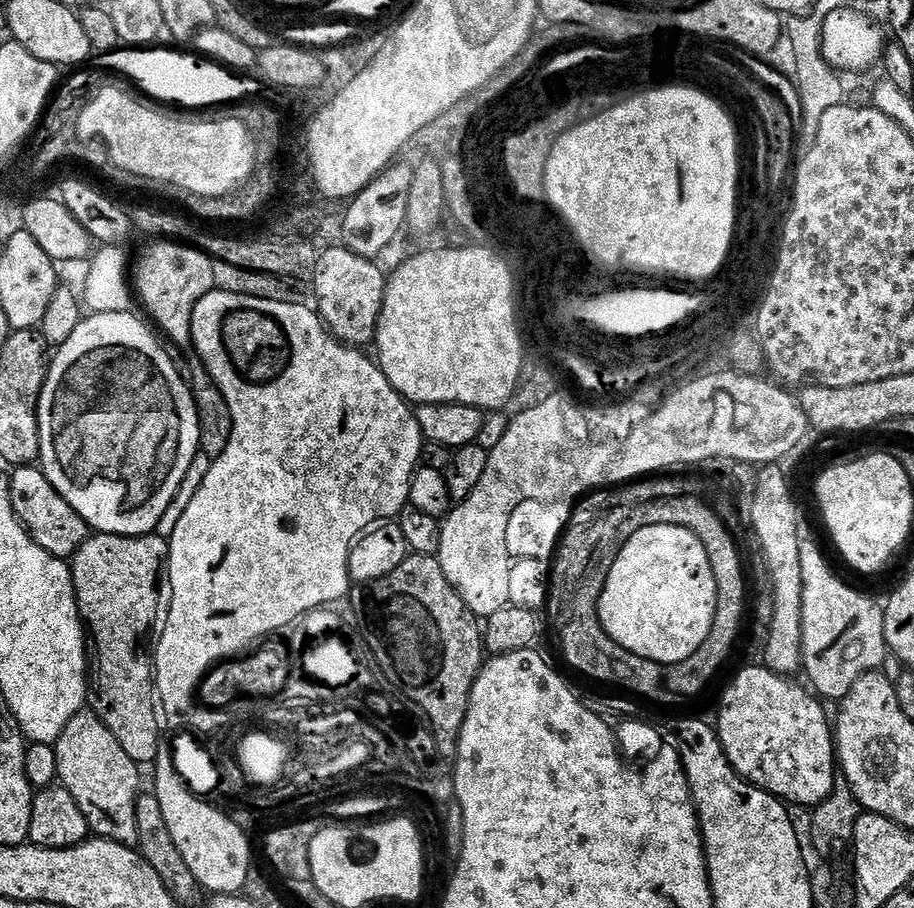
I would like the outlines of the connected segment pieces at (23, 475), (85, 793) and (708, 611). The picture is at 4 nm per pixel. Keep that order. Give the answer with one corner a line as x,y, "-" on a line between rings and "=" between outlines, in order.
39,466
12,468
8,485
10,486
10,502
14,506
14,514
22,522
22,526
50,554
61,558
71,558
90,535
88,523
54,490
54,486
46,478
44,469
=
90,710
74,714
66,722
66,730
55,742
59,783
78,802
78,810
86,818
89,829
97,837
117,840
127,848
136,848
136,796
142,791
141,765
135,764
122,750
118,738
106,730
104,723
=
673,524
646,526
628,539
626,546
622,546
618,558
614,558
614,566
610,566
610,574
606,578
598,602
598,618
602,622
606,634
610,634
610,638
614,638
614,642
618,642
618,646
622,646
622,650
630,650
630,654
638,654
638,658
646,658
658,666
671,666
690,658
690,654
694,654
694,650
698,650
698,646
702,646
702,642
710,634
715,617
716,583
714,582
714,570
710,570
710,558
706,558
706,546
689,528
674,526

